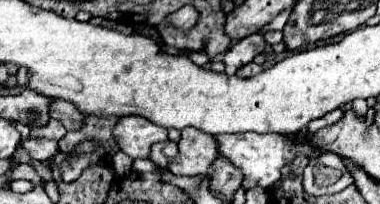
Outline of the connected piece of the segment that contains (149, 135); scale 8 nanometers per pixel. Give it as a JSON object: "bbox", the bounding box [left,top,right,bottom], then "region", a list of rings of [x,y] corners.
{"bbox":[114,117,168,159],"region":[[[120,117],[114,127],[114,139],[132,159],[150,159],[150,147],[168,139],[168,131],[144,117]]]}

